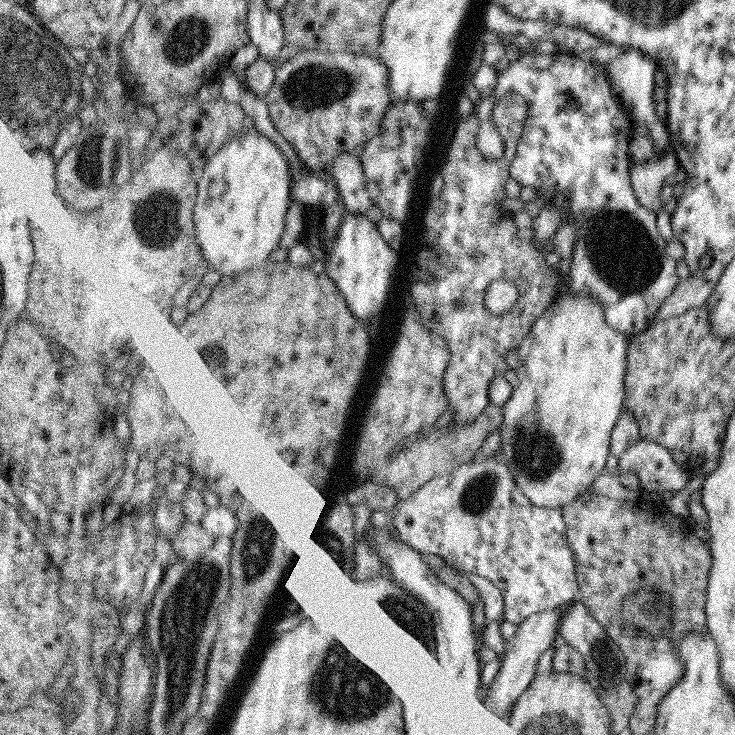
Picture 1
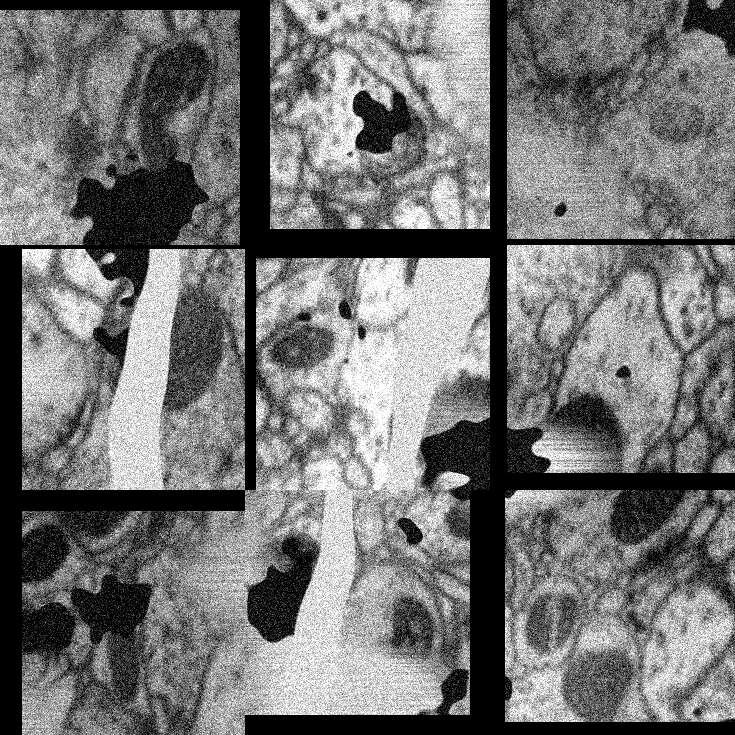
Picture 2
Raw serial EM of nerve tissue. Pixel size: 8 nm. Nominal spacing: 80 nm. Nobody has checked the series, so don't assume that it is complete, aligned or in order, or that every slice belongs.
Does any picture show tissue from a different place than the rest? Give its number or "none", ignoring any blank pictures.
none

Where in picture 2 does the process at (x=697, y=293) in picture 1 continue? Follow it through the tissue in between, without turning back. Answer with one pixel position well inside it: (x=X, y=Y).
(x=731, y=304)

